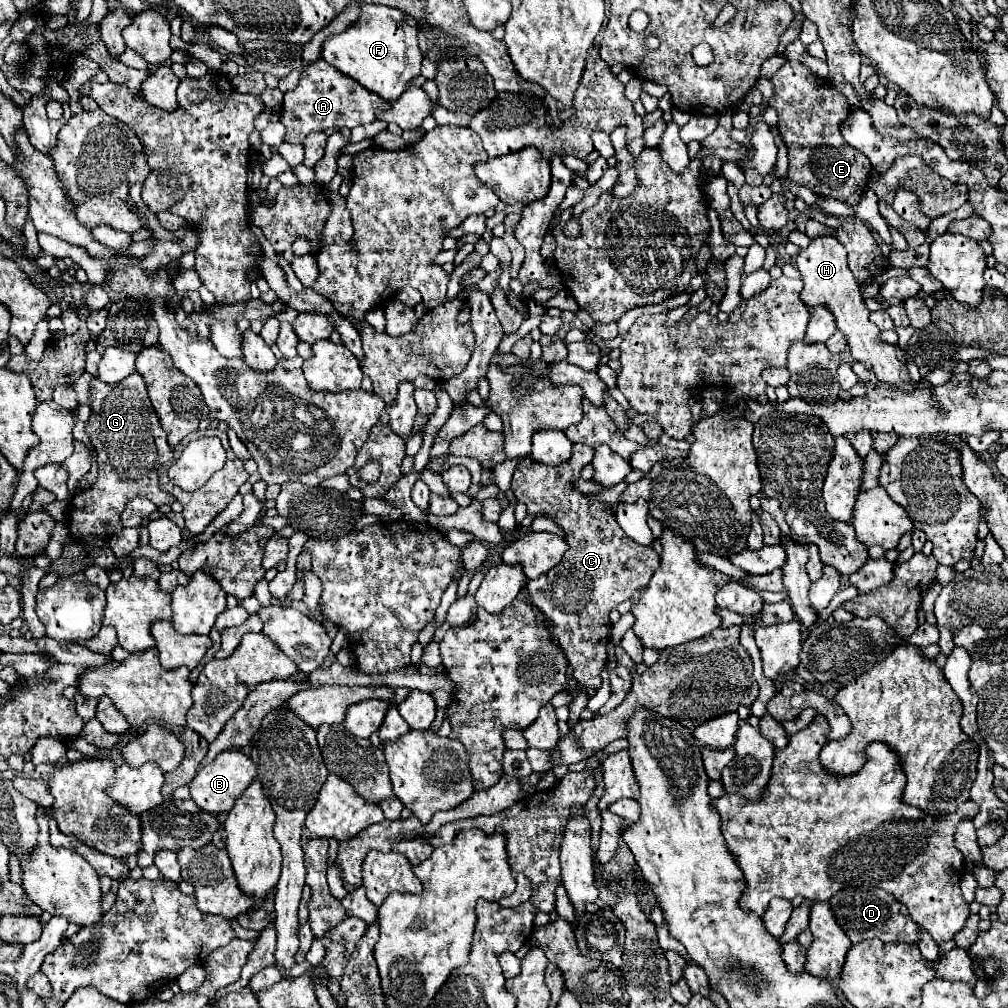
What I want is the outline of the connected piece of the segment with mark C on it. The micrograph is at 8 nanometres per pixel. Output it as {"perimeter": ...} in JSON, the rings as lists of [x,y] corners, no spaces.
{"perimeter":[[[575,443],[571,459],[561,465],[545,465],[523,457],[513,473],[511,489],[527,505],[527,515],[549,517],[565,533],[569,549],[561,563],[537,581],[529,581],[527,591],[539,611],[551,619],[555,637],[567,653],[573,677],[585,687],[599,689],[601,671],[607,663],[607,643],[611,639],[609,613],[651,581],[651,575],[659,569],[659,555],[651,547],[635,543],[619,529],[609,503],[573,487],[573,481],[581,477],[581,469],[593,461],[593,453],[593,447]]]}

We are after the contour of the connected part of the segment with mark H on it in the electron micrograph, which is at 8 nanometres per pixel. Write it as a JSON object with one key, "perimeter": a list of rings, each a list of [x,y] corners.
{"perimeter":[[[833,235],[813,237],[811,243],[803,247],[795,257],[795,265],[801,271],[801,279],[803,279],[803,291],[801,291],[803,301],[809,307],[827,305],[831,309],[837,321],[837,329],[841,329],[847,335],[847,343],[851,347],[853,359],[865,363],[881,383],[893,385],[897,389],[909,391],[909,389],[917,389],[919,385],[925,385],[923,381],[913,383],[909,379],[905,359],[899,347],[879,341],[879,329],[869,321],[869,309],[865,307],[859,285],[853,279],[851,269],[847,267],[847,251]]]}

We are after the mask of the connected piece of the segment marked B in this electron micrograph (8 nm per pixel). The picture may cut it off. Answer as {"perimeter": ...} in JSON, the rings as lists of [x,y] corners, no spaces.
{"perimeter":[[[227,749],[221,751],[209,765],[205,765],[195,779],[189,783],[191,789],[191,799],[199,805],[199,809],[209,811],[209,813],[229,813],[235,805],[235,799],[243,793],[243,789],[247,789],[247,785],[251,785],[251,781],[257,777],[255,773],[255,765],[253,761],[235,749]]]}

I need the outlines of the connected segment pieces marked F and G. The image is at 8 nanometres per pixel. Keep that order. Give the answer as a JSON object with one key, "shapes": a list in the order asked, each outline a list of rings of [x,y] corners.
{"shapes":[[[[359,5],[361,13],[357,21],[339,35],[329,35],[323,41],[321,59],[339,69],[341,73],[353,77],[363,87],[379,93],[383,99],[395,101],[407,83],[421,71],[421,49],[417,43],[417,25],[399,9],[385,5]]],[[[139,373],[119,381],[105,383],[97,377],[91,379],[89,387],[91,417],[87,421],[87,435],[97,451],[99,475],[97,481],[73,495],[69,501],[69,531],[77,541],[87,543],[91,537],[113,537],[125,527],[121,523],[121,513],[127,501],[135,497],[145,497],[157,507],[173,505],[175,497],[159,487],[159,467],[173,461],[173,447],[167,443],[167,433],[163,431],[159,417],[149,401],[147,387]]]]}

